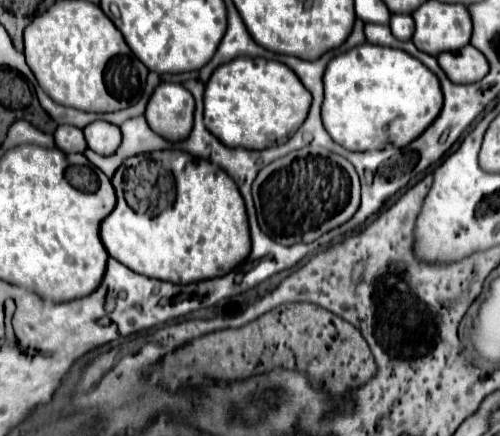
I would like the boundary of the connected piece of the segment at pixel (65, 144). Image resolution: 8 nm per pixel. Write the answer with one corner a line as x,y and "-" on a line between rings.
60,125
54,133
54,139
56,139
56,147
64,153
84,153
88,147
84,133
78,127
70,127
70,125

